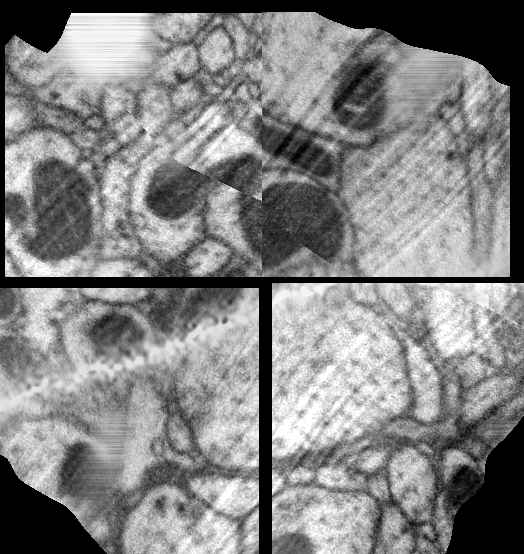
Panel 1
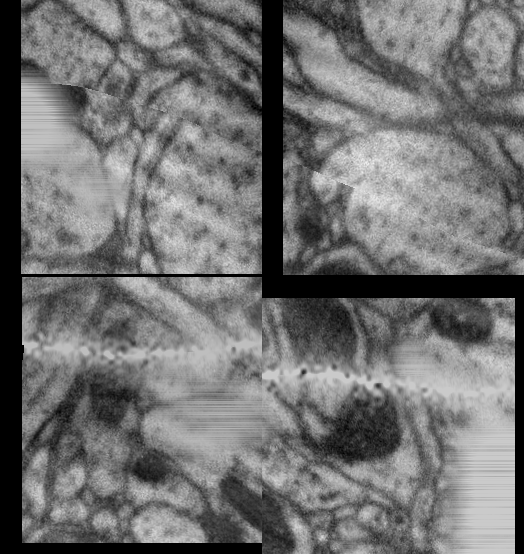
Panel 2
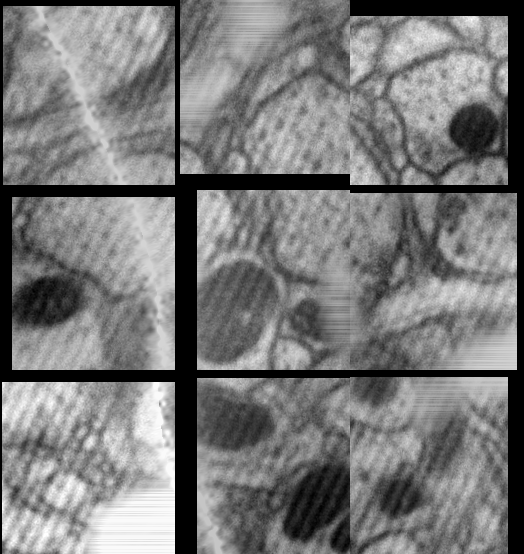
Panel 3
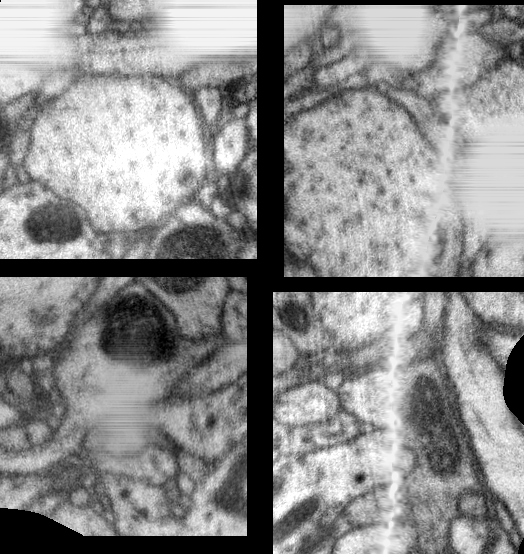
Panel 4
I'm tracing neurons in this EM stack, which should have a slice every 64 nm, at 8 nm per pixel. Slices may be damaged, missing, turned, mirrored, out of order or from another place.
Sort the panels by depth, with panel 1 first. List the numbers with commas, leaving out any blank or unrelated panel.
1, 3, 2, 4

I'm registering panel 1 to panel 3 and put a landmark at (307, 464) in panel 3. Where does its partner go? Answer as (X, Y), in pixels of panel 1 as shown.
(98, 217)

